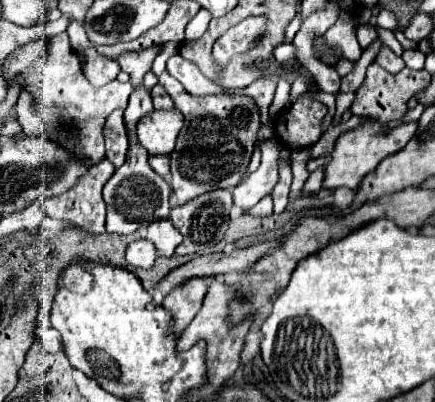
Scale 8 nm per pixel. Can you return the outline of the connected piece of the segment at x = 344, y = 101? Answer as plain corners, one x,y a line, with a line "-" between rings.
338,92
335,97
336,97
336,112
332,121
333,126
337,126
340,124
342,115
344,114
346,110
350,109
354,101
355,93

